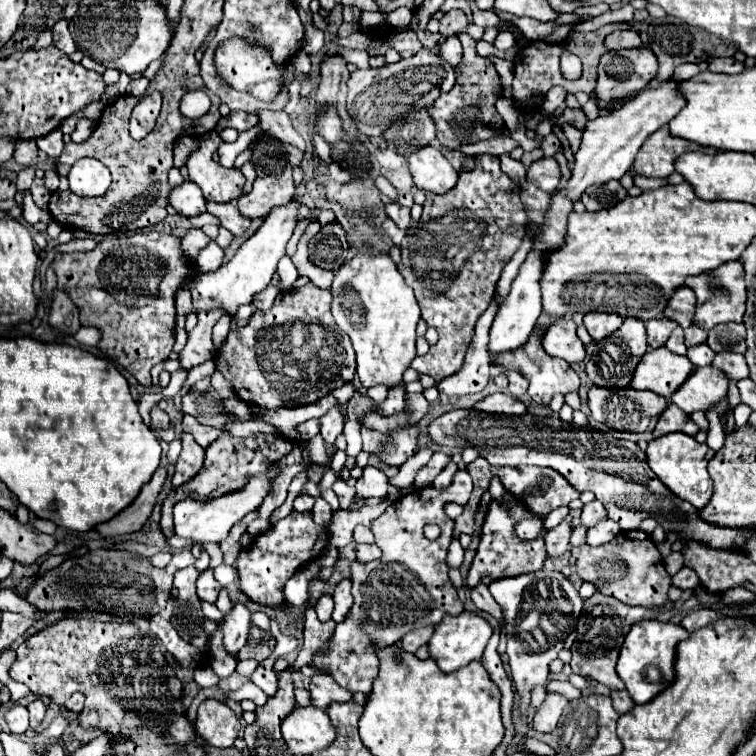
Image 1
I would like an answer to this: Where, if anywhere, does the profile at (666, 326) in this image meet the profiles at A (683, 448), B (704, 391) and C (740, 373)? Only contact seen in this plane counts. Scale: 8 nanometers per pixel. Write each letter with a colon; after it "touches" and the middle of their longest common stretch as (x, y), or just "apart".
A: apart
B: apart
C: apart

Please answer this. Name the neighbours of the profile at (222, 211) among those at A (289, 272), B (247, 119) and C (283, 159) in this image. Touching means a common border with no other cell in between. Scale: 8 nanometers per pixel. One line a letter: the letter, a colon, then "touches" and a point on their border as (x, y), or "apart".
A: apart
B: apart
C: touches (241, 212)

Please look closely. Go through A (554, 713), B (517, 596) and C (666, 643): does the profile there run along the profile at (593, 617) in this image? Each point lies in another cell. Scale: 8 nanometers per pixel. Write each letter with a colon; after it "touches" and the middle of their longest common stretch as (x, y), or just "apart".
A: apart
B: touches (580, 615)
C: touches (619, 653)

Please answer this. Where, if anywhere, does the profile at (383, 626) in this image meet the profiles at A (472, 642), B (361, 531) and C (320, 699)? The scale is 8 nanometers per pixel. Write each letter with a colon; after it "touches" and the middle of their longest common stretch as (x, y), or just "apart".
A: touches (449, 614)
B: touches (372, 534)
C: touches (339, 684)

